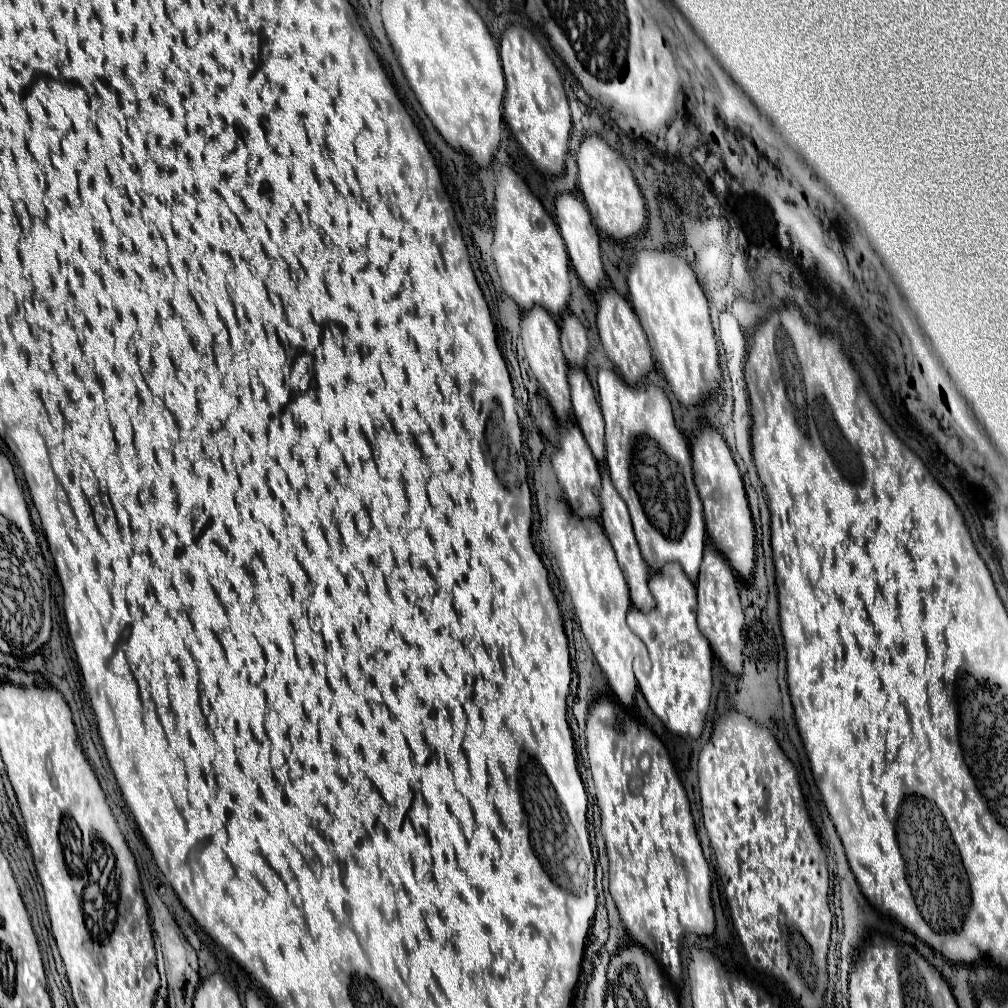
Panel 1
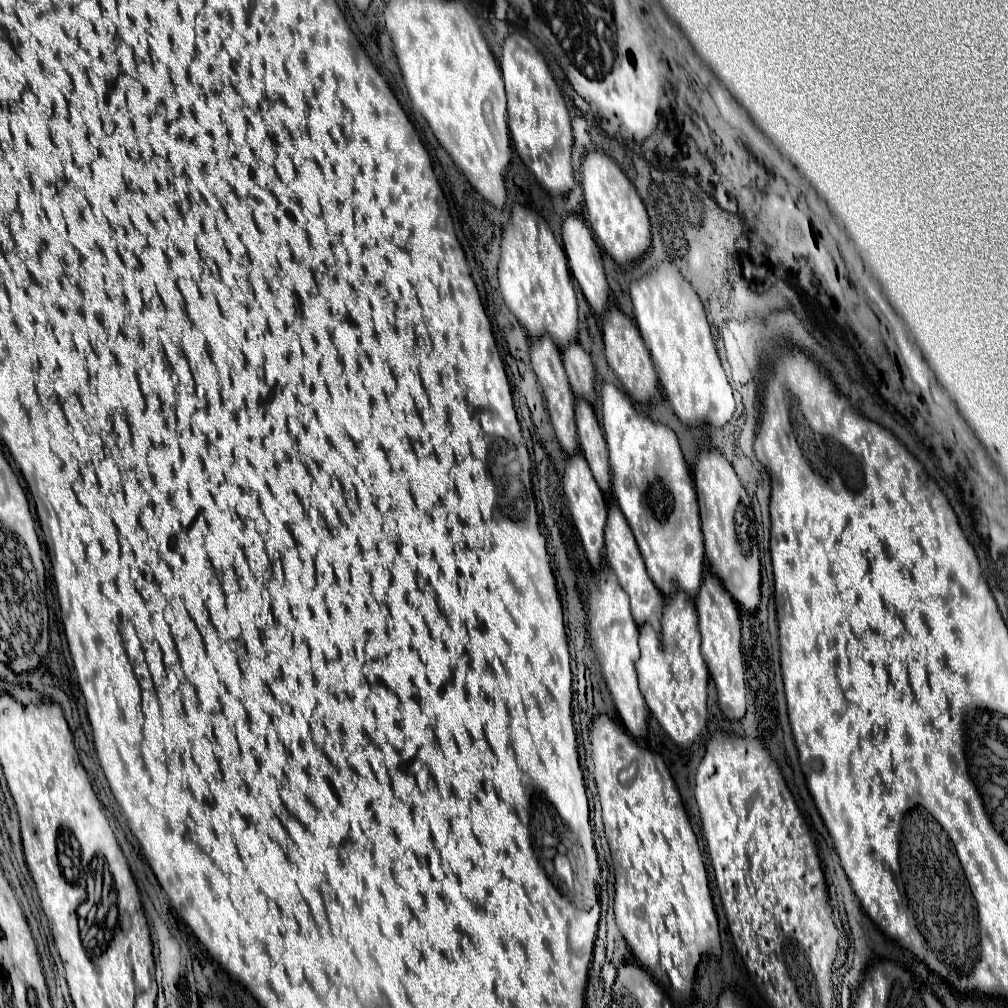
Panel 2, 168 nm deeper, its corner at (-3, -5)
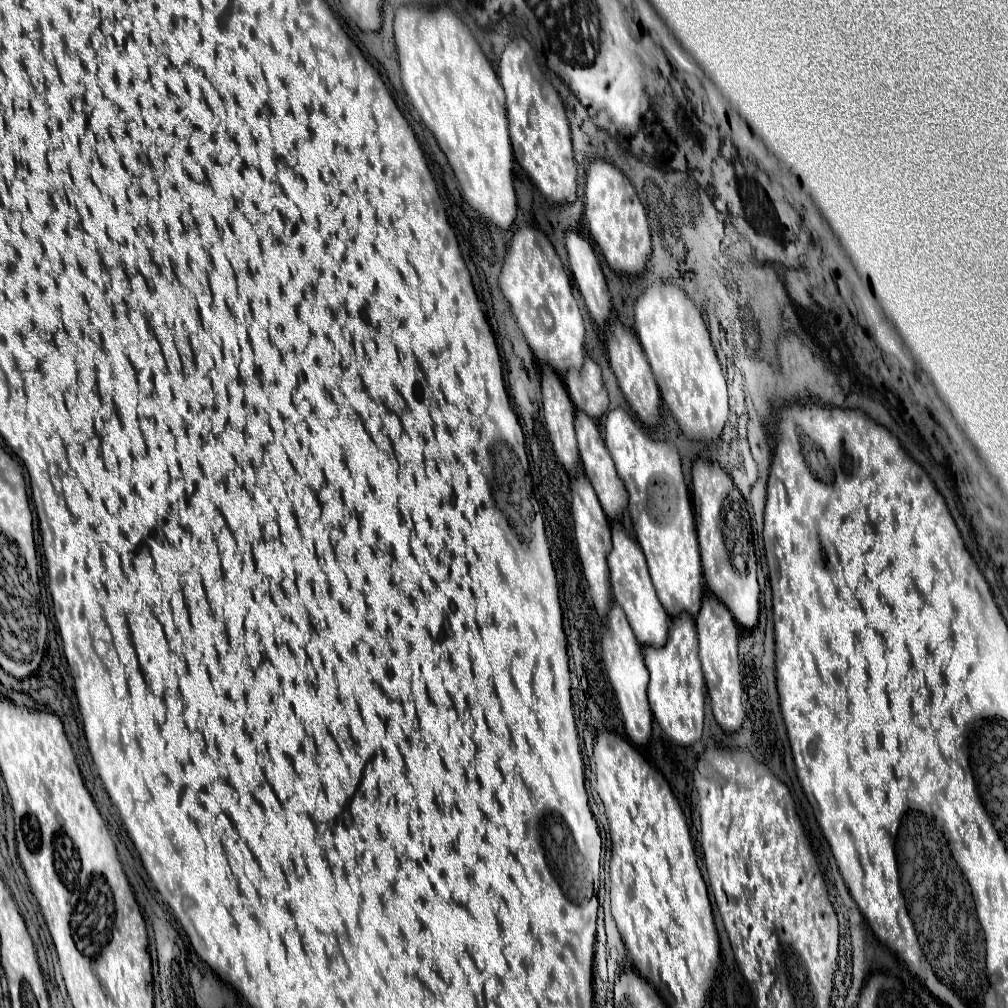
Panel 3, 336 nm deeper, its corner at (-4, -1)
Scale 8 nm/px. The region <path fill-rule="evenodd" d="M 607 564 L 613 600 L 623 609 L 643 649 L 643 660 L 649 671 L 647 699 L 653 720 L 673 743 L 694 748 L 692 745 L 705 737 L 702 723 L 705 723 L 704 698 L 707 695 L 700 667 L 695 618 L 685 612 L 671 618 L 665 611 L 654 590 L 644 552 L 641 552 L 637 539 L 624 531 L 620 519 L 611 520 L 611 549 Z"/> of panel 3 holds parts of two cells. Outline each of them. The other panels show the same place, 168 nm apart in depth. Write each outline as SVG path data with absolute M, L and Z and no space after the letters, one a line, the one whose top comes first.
M620 519L611 520L611 549L608 552L609 582L613 600L621 606L629 625L640 646L665 645L669 633L671 616L660 603L654 590L644 552L641 552L637 539L630 537Z
M682 612L671 618L665 645L641 646L643 660L649 671L647 699L653 713L653 720L659 723L664 734L673 743L690 748L695 747L692 745L698 739L705 737L702 735L702 723L705 723L704 698L707 690L705 679L702 677L702 667L700 667L698 642L695 618Z

